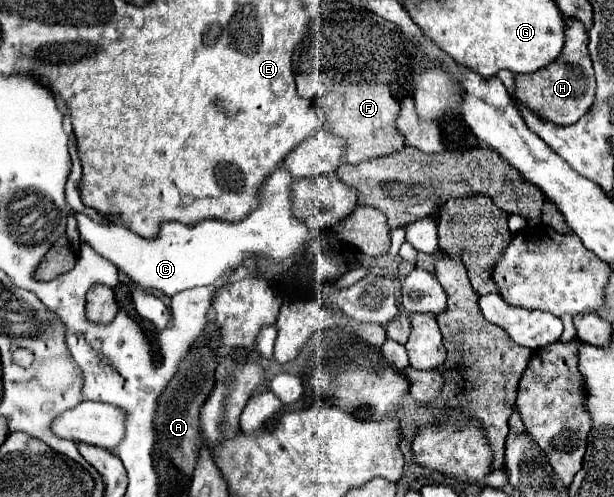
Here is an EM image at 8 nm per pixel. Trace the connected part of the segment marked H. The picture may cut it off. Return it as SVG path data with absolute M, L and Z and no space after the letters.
M565 18L565 44L559 58L533 74L517 74L513 98L527 104L537 116L559 126L575 124L583 114L589 112L595 100L595 72L587 50L587 30L581 26L581 20Z

